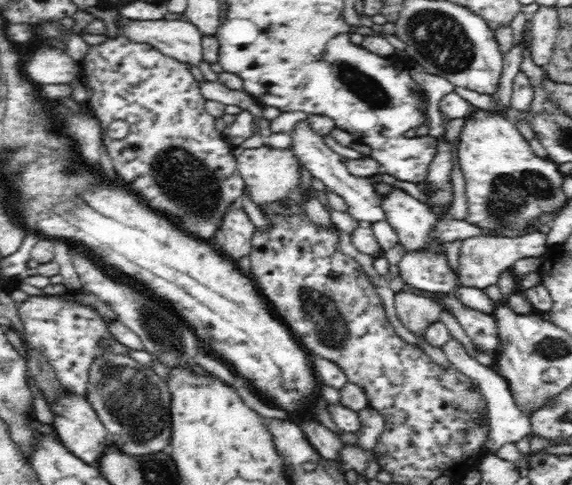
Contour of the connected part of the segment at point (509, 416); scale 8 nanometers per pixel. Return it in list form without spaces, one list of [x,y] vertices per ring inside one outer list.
[[[452,337],[441,349],[447,355],[448,361],[453,367],[457,368],[460,373],[477,381],[480,391],[486,399],[488,407],[488,422],[490,423],[490,432],[487,434],[487,438],[485,438],[487,439],[487,442],[485,442],[487,454],[495,455],[501,446],[519,442],[521,438],[525,438],[525,436],[532,434],[530,414],[526,414],[525,411],[522,411],[515,405],[505,378],[499,373],[495,373],[490,366],[485,366],[471,357],[471,355],[465,351],[465,347],[461,345],[461,342]]]

